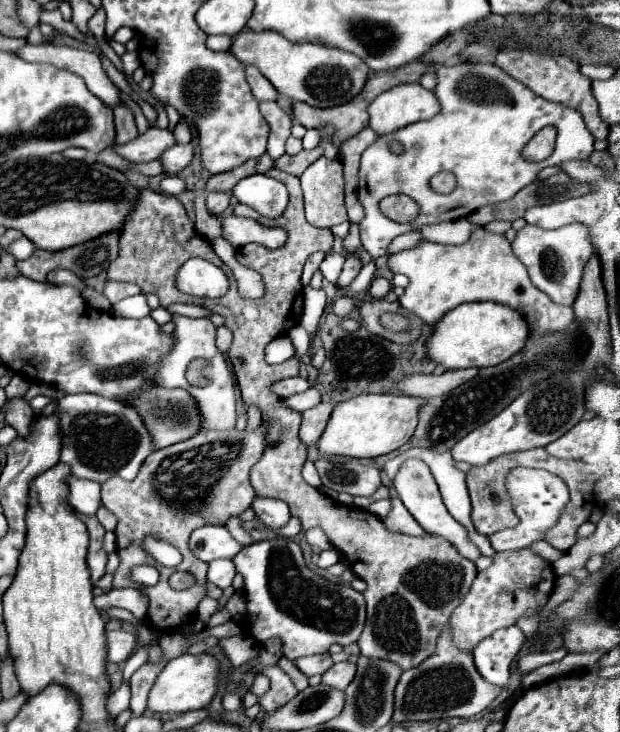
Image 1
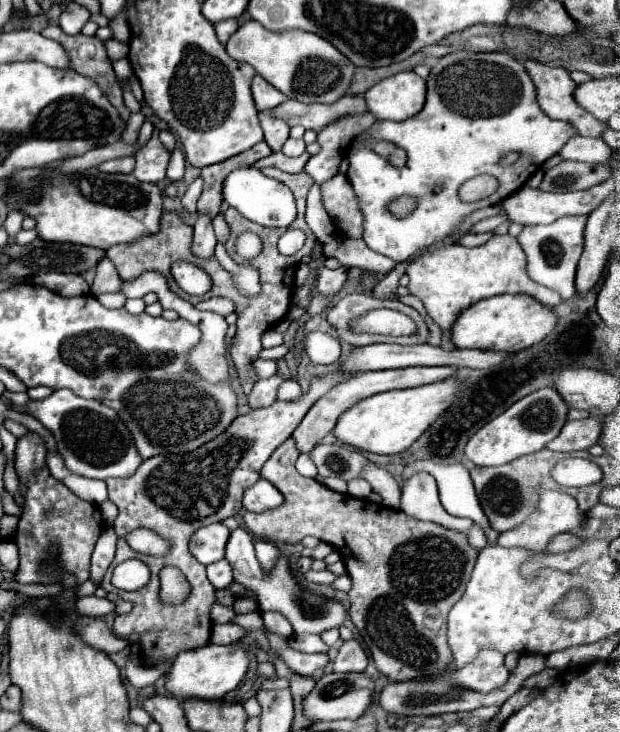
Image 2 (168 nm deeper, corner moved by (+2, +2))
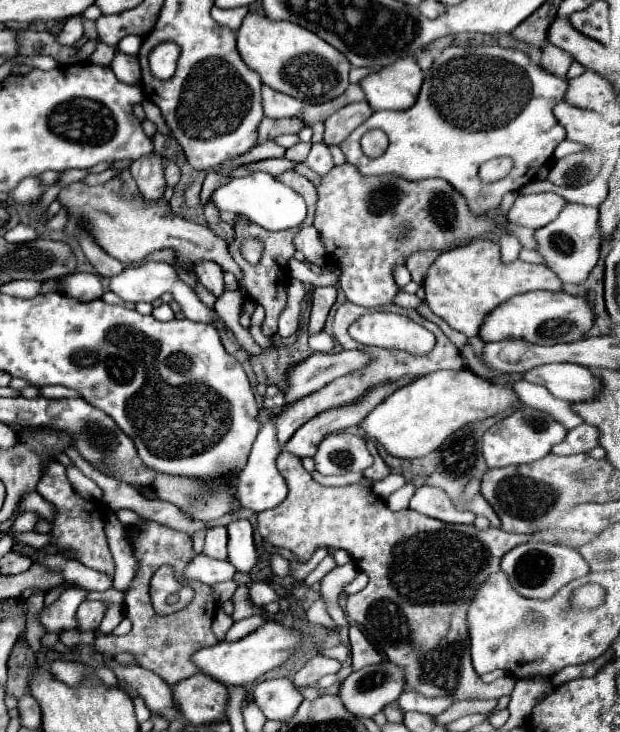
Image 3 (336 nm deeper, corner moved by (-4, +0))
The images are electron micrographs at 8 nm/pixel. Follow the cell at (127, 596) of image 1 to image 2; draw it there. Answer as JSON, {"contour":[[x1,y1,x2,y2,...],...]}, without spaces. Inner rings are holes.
{"contour":[[96,595,90,597,80,597,80,615,88,615,88,617,98,617,98,615,108,615,114,613,116,603,108,601,108,599,100,599]]}

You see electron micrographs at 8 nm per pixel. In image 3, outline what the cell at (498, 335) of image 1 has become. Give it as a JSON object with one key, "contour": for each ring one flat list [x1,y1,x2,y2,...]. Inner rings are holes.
{"contour":[[528,291,498,305,480,329,480,337,488,341,500,339,524,339,538,345,556,345,584,339,594,325,594,313,586,299,570,295,566,291]]}

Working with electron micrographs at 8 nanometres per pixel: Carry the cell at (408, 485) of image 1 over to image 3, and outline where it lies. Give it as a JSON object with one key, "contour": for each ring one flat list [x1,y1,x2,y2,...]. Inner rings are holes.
{"contour":[[424,485,414,493,410,501,410,509,448,523,474,523,472,513,460,513,442,489,430,485]]}

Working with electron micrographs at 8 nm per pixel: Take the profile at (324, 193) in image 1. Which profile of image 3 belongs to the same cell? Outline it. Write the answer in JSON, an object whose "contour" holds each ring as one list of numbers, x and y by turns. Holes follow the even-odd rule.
{"contour":[[356,101,342,107,340,111,336,111,324,121,326,125,324,143,340,145,356,127,360,127,366,121,370,113,372,113,372,107,368,105,368,101]]}

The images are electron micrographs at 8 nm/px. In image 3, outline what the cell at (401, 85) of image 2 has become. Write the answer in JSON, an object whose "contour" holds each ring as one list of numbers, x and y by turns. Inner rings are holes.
{"contour":[[404,57,388,67,382,67,364,79,360,87,366,93,366,101,374,111,380,109,408,109,416,101,424,73,414,57]]}

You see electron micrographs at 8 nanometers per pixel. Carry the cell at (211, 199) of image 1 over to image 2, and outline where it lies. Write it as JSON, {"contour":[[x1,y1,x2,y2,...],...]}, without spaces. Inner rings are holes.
{"contour":[[206,213,198,215,198,221,194,225,194,253,200,257,214,255,216,235,212,231,212,217]]}

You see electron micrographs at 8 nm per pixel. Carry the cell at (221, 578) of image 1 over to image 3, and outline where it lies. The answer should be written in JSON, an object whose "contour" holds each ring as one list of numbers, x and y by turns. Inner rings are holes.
{"contour":[[204,553,196,555,184,569,184,579,190,581,202,581,206,585,214,585,220,581,230,581,236,573,236,567,228,561,218,561,212,557,206,557]]}

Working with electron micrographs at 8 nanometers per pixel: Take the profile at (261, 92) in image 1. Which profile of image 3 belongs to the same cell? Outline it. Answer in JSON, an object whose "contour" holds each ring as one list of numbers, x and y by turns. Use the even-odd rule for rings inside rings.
{"contour":[[262,87,262,103,264,103,264,113,272,119,280,119,280,117,296,117,304,103,302,101,296,101,294,97,290,95,284,95,280,91,274,91,270,87]]}

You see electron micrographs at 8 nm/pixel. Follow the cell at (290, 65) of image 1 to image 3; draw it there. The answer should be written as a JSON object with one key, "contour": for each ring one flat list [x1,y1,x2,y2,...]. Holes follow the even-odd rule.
{"contour":[[248,13,236,39,242,61,262,77,264,85,280,93,316,105,332,101,348,89,348,73,352,65,348,65,346,57,324,39,316,37,316,33,292,21,270,21,266,15]]}

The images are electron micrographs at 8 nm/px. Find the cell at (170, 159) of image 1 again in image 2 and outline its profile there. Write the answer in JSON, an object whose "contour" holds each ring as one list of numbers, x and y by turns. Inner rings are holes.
{"contour":[[154,127,150,141,136,155,134,177,146,183,158,183,166,179,166,167,170,163,170,151,160,143,159,129]]}

